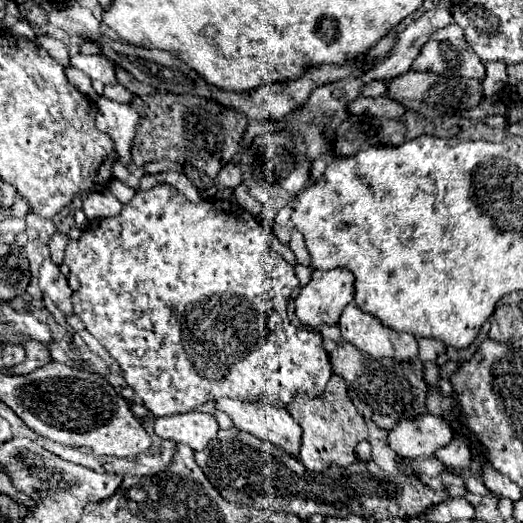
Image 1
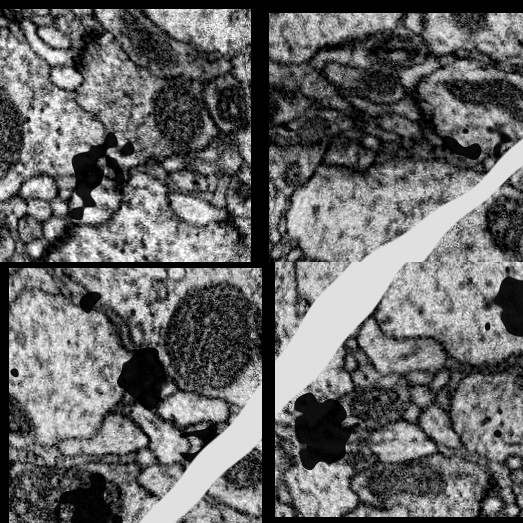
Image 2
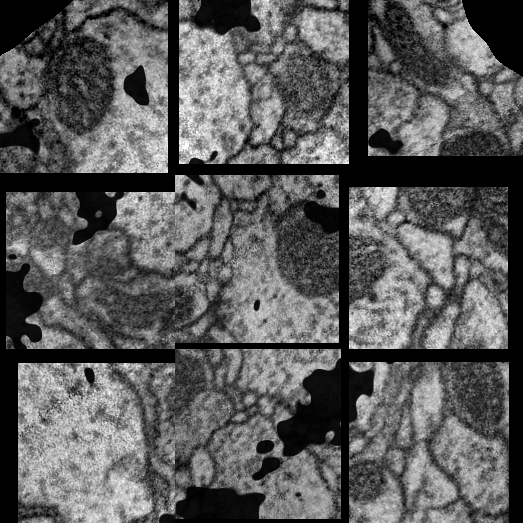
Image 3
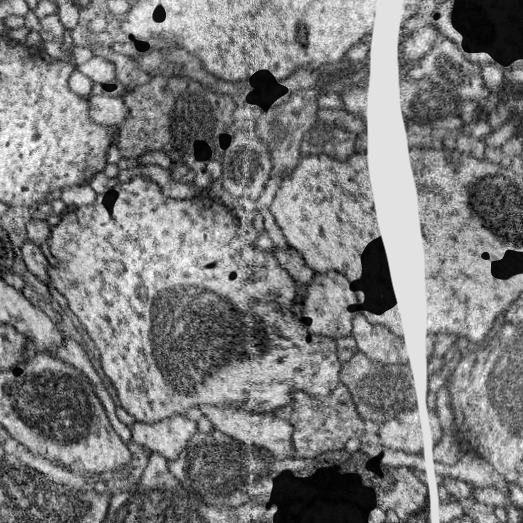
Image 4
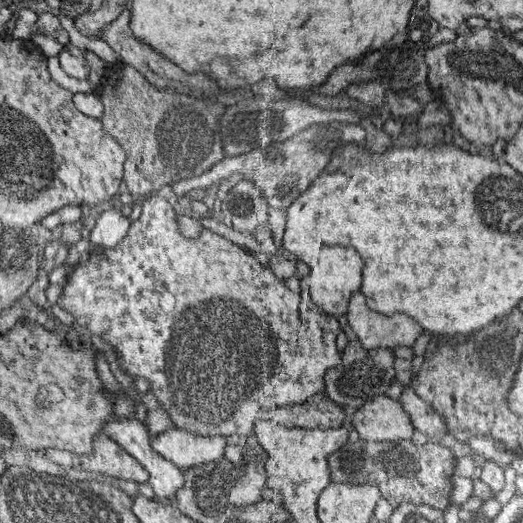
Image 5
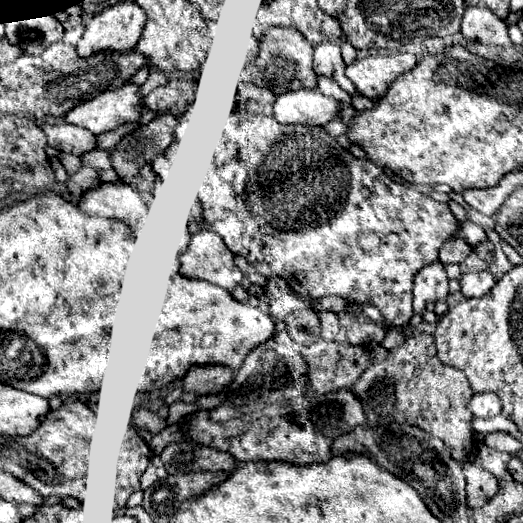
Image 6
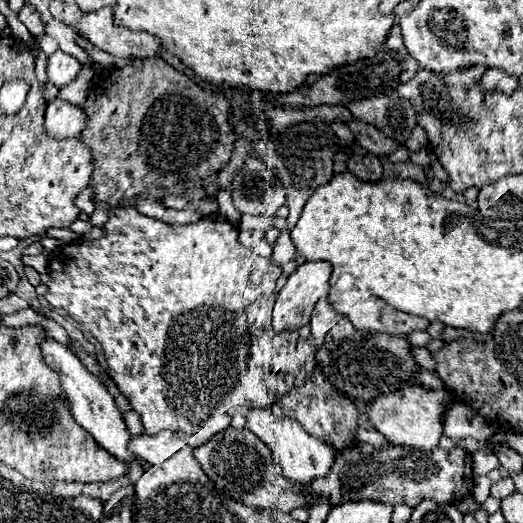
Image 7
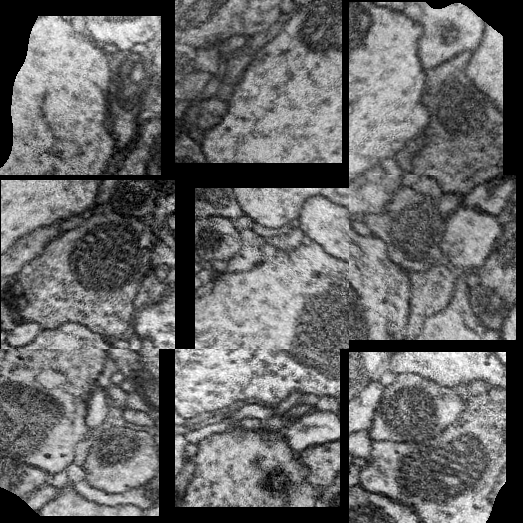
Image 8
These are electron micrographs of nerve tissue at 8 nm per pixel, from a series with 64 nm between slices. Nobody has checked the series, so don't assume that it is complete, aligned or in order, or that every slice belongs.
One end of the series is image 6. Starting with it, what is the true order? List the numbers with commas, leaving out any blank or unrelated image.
6, 2, 5, 8, 7, 3, 4, 1

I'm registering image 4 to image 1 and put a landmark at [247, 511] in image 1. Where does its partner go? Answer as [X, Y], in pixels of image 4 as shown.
[227, 513]

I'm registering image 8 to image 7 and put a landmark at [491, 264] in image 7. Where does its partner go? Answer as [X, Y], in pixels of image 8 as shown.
[359, 71]

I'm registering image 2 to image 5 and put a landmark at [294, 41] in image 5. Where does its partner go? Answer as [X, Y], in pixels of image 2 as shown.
[275, 21]

